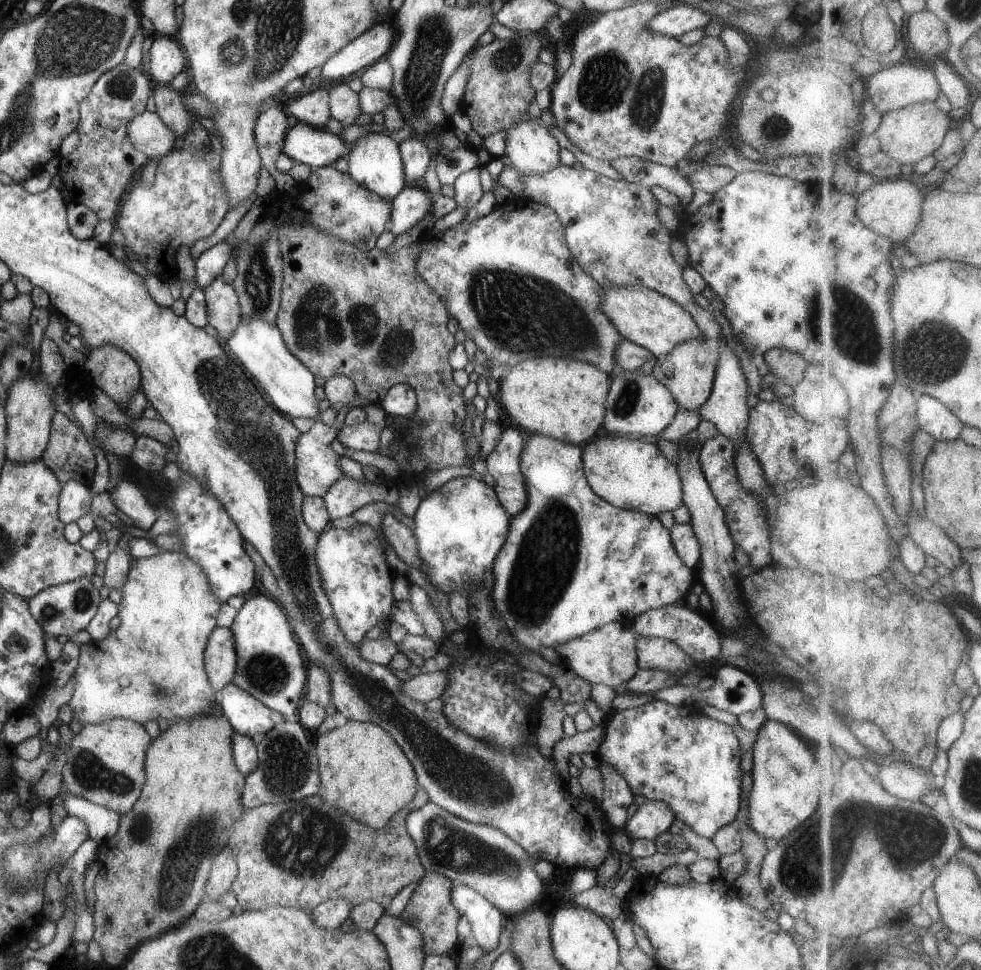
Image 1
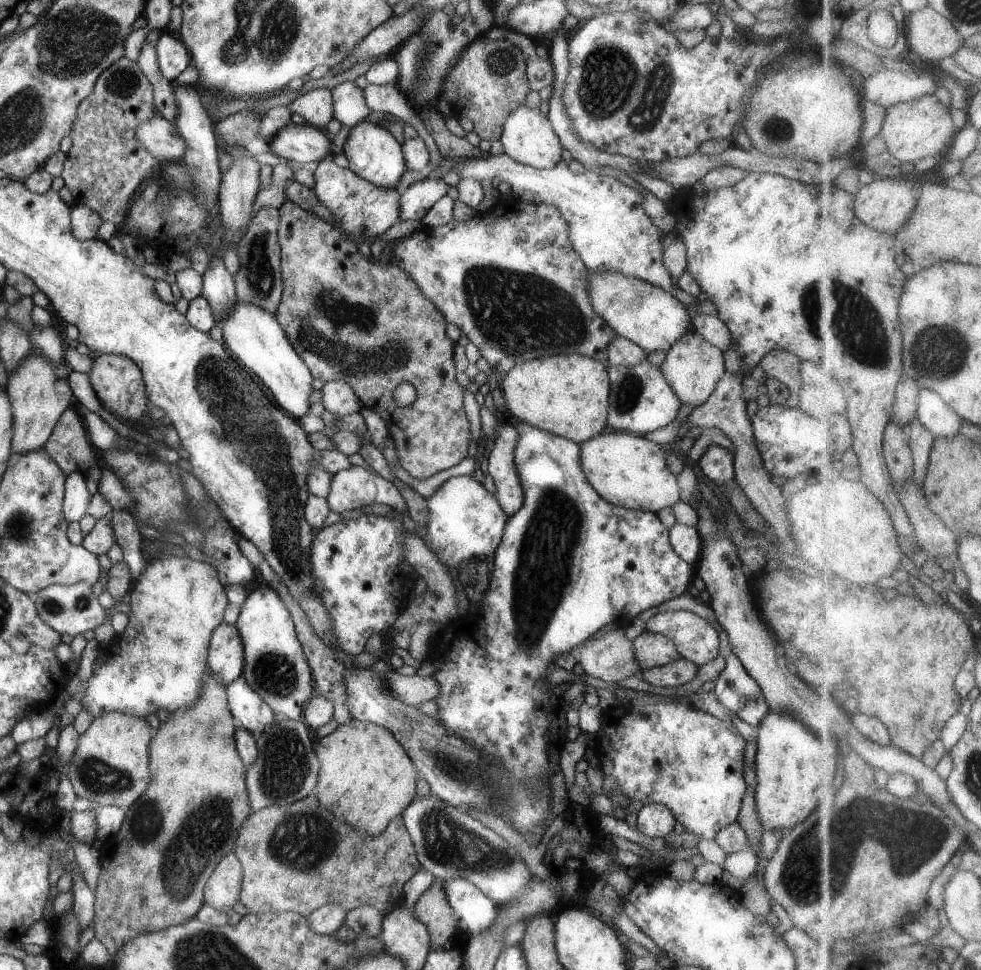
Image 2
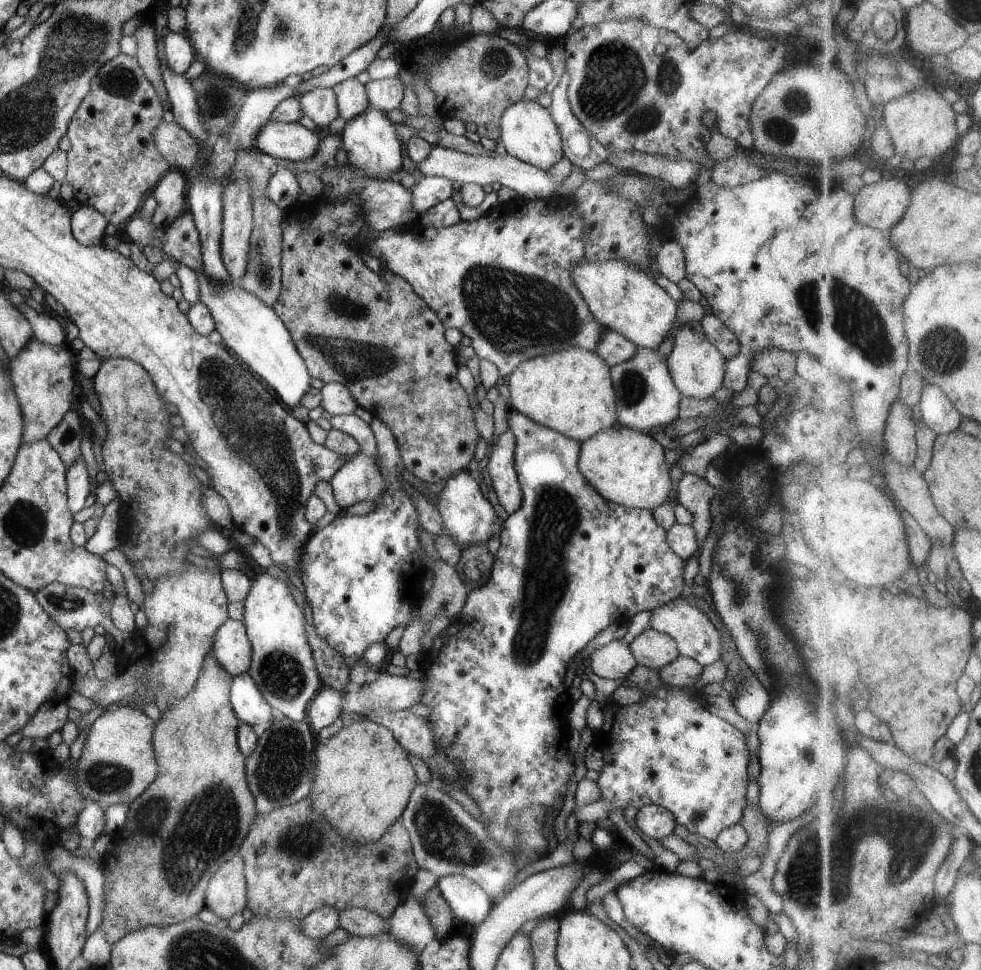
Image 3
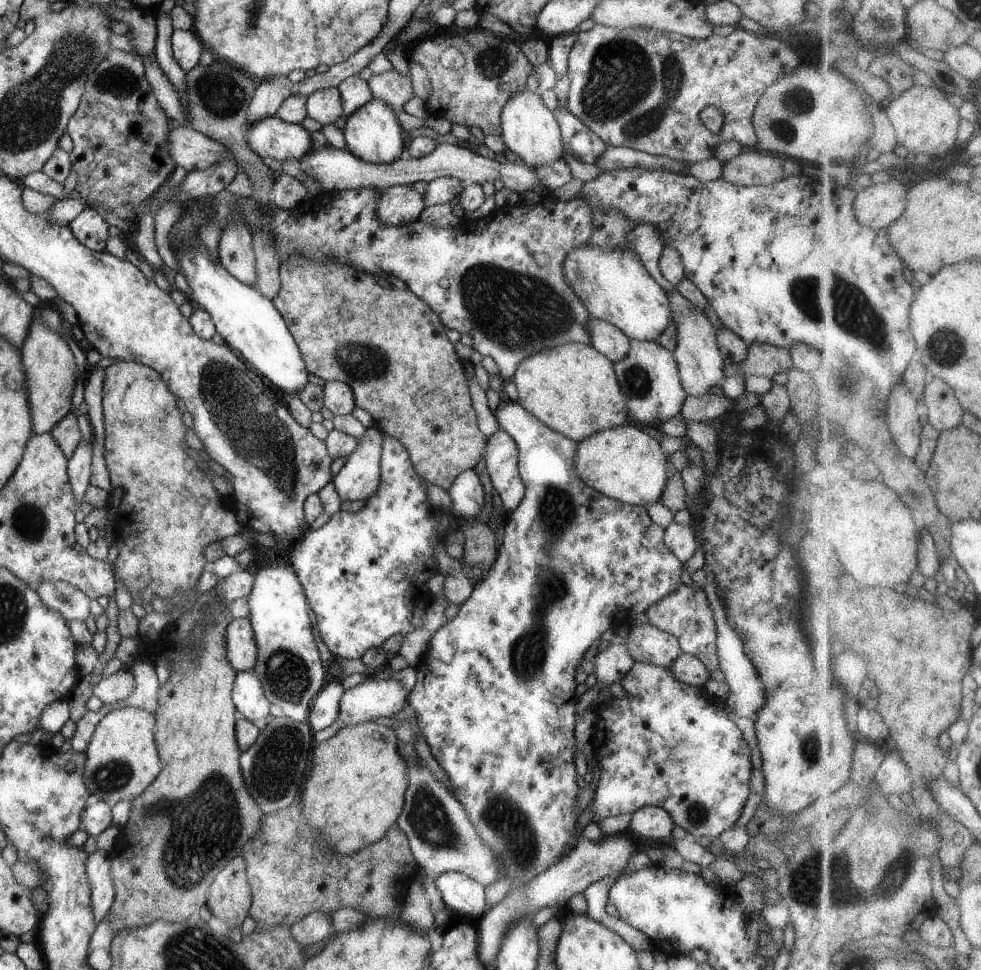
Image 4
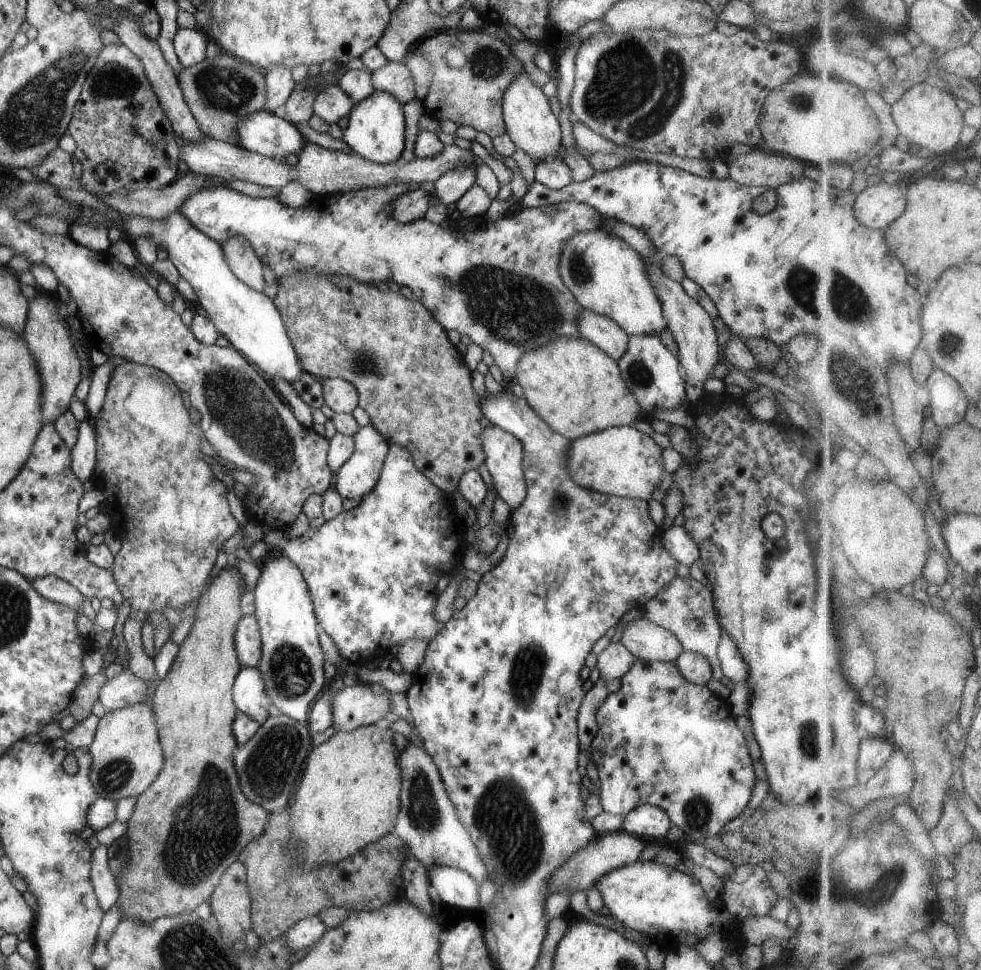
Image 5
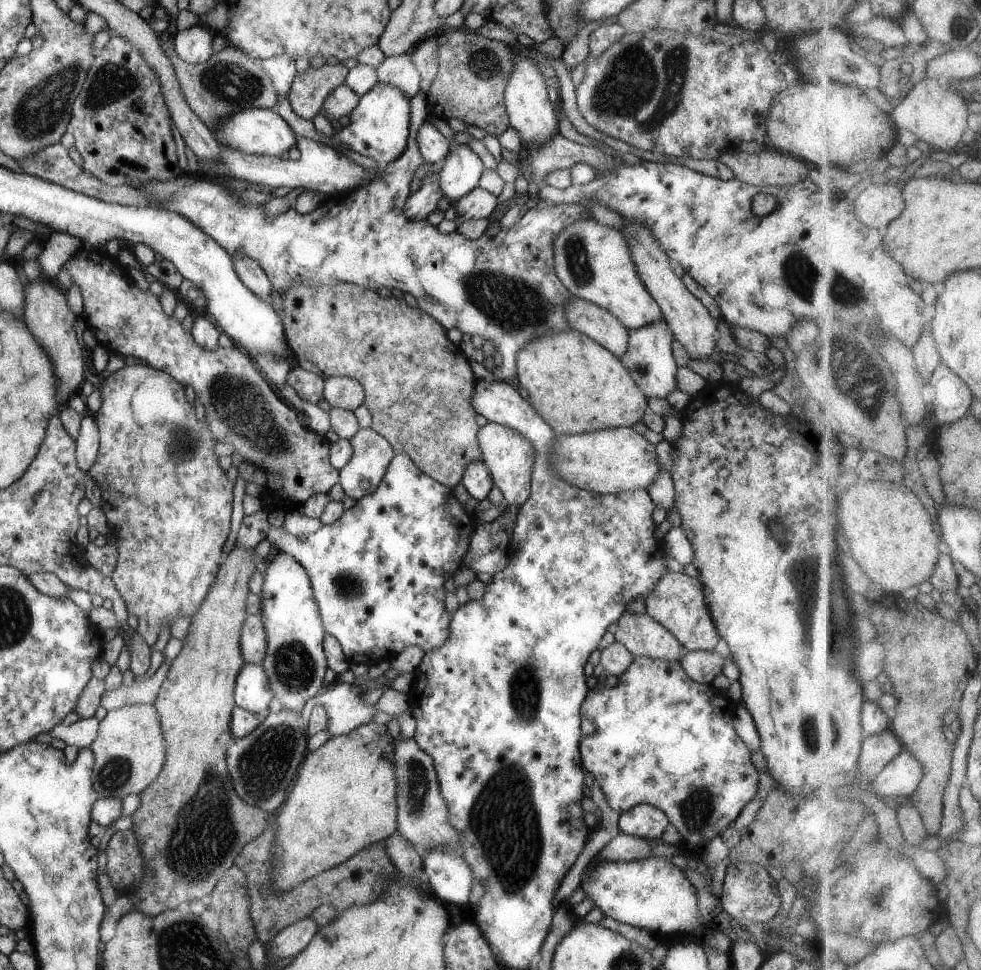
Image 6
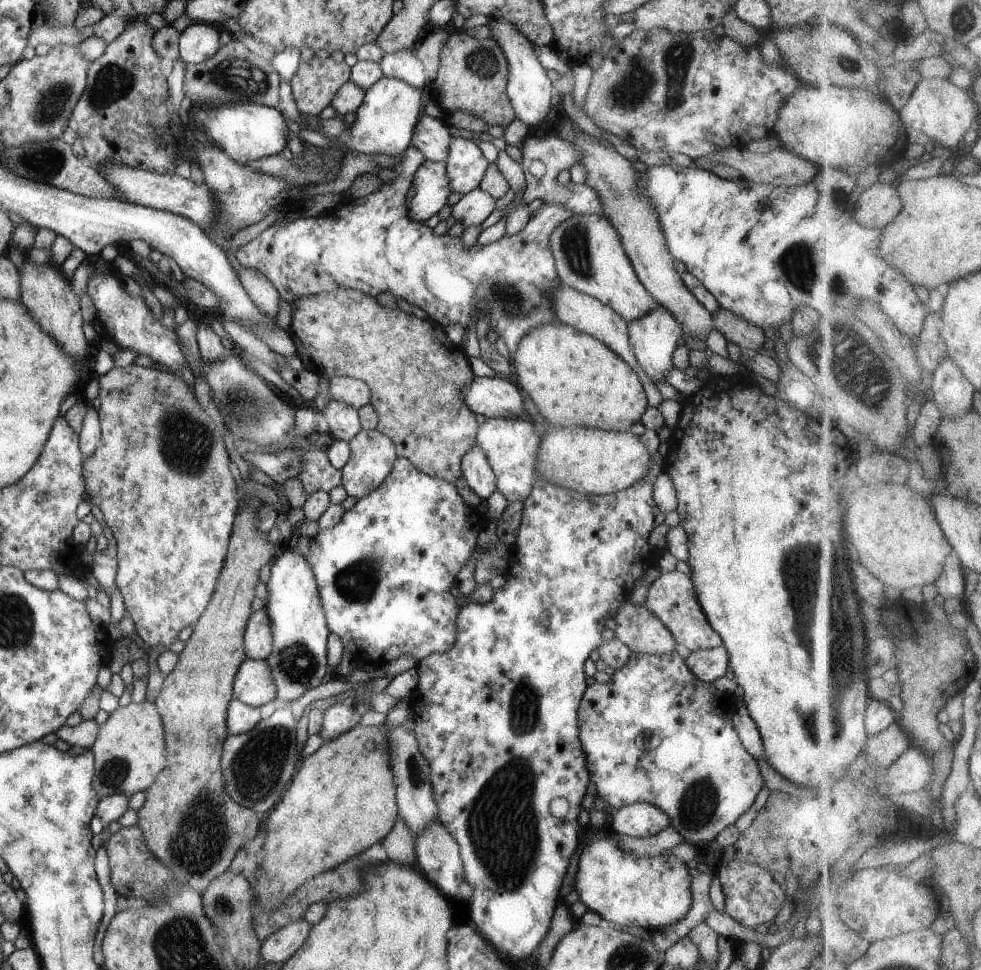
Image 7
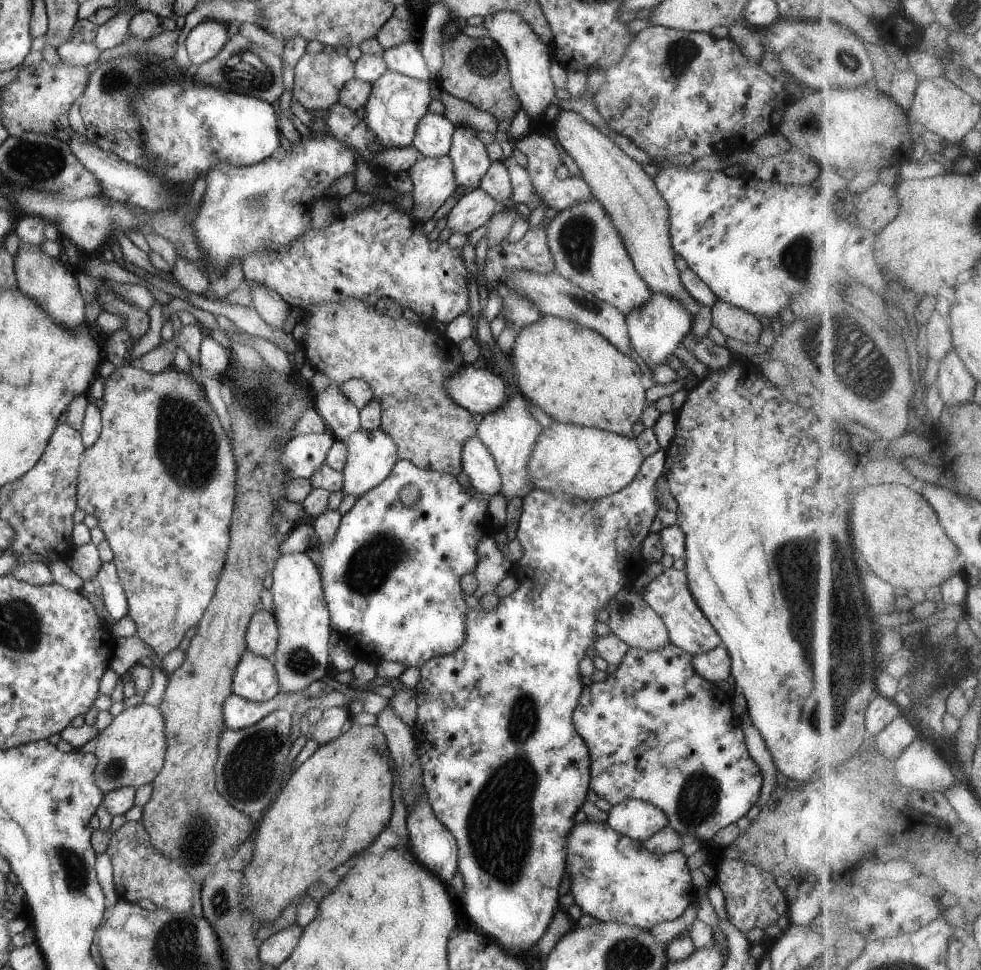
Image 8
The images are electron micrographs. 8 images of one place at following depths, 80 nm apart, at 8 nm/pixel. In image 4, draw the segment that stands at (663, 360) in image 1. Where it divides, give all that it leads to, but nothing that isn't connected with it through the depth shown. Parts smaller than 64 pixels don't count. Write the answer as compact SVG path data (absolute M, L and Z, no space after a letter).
M674 289L668 293L670 308L672 308L672 319L676 320L676 350L672 352L674 362L678 366L678 376L682 388L687 396L704 396L711 387L718 386L724 380L724 358L720 354L716 344L717 330L712 326L705 312L686 300L678 290Z

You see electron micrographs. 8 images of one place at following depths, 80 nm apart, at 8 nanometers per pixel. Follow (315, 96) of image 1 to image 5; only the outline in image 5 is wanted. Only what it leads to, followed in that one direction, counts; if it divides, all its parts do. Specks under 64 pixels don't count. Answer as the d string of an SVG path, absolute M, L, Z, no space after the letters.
M329 85L316 94L312 112L329 125L338 123L340 119L350 115L354 108L355 104L350 100L352 98L340 86Z

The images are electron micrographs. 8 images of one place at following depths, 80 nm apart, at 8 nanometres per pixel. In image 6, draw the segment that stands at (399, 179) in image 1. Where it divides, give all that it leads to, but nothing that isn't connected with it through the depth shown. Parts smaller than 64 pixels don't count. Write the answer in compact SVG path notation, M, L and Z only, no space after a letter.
M377 83L360 98L350 114L350 124L335 133L335 141L362 156L372 158L384 169L406 150L410 136L410 100L400 88Z

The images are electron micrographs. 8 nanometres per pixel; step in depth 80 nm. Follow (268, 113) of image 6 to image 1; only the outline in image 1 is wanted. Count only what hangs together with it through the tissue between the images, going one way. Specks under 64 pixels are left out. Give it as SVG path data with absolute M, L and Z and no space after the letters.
M298 123L288 130L282 146L282 153L294 163L306 164L311 169L334 165L339 159L346 158L350 151L349 144L339 135L304 123Z

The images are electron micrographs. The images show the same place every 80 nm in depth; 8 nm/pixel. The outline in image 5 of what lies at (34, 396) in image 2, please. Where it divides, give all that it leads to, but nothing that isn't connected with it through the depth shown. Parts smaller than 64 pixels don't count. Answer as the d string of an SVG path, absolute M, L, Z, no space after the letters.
M37 292L36 297L28 302L30 312L22 336L42 378L42 424L54 424L69 410L70 403L76 398L75 390L81 380L80 358L70 338L71 330L68 330L65 320L58 314L60 304L51 296Z

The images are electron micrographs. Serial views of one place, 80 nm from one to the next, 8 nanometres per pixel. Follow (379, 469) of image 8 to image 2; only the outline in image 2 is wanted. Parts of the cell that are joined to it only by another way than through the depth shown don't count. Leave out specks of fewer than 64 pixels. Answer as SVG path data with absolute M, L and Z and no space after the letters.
M352 465L334 475L326 500L330 511L336 514L368 509L374 504L388 506L396 513L406 514L408 510L400 490L364 466Z

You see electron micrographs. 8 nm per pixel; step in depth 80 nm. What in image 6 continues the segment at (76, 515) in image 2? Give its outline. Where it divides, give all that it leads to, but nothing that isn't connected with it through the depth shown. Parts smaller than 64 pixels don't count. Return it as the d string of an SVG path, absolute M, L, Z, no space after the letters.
M92 414L83 415L80 422L80 431L75 440L76 444L76 464L84 474L90 470L98 457L99 436L96 422Z

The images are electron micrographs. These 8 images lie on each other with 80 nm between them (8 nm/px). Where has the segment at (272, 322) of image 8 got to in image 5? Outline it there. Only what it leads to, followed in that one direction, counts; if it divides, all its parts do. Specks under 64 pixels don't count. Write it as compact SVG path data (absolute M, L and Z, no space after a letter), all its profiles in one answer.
M230 236L222 244L222 252L226 256L226 264L230 266L230 270L238 280L258 292L264 291L266 282L262 262L244 236Z

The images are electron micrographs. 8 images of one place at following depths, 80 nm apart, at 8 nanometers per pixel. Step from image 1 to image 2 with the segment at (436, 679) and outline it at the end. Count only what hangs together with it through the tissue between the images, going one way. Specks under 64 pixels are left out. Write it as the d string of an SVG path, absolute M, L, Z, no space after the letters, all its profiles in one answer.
M395 671L383 674L383 676L390 690L398 696L398 700L402 700L408 706L418 707L427 701L432 701L440 692L438 680L431 677L402 676Z

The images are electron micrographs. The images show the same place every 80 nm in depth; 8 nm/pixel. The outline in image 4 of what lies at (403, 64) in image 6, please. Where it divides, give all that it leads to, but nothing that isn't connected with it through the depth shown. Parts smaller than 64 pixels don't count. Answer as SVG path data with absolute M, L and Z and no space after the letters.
M394 68L384 74L373 75L367 82L372 96L384 100L396 111L402 111L403 105L414 97L410 76L400 74Z

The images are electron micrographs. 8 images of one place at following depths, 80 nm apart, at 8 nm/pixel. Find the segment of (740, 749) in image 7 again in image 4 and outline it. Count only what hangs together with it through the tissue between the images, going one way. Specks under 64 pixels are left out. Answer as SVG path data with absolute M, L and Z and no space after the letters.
M636 661L634 667L622 678L622 688L626 695L622 698L613 698L608 702L600 703L596 708L597 723L592 736L592 746L596 754L596 761L600 769L600 781L595 790L594 802L592 802L592 823L597 824L601 819L618 816L620 814L633 814L641 807L654 806L662 808L669 813L674 825L684 828L690 835L690 839L700 837L720 837L728 828L731 828L741 816L748 798L750 798L750 782L753 772L751 766L751 750L745 742L738 726L728 718L724 712L724 701L710 696L704 688L689 686L679 682L668 667L642 663Z

